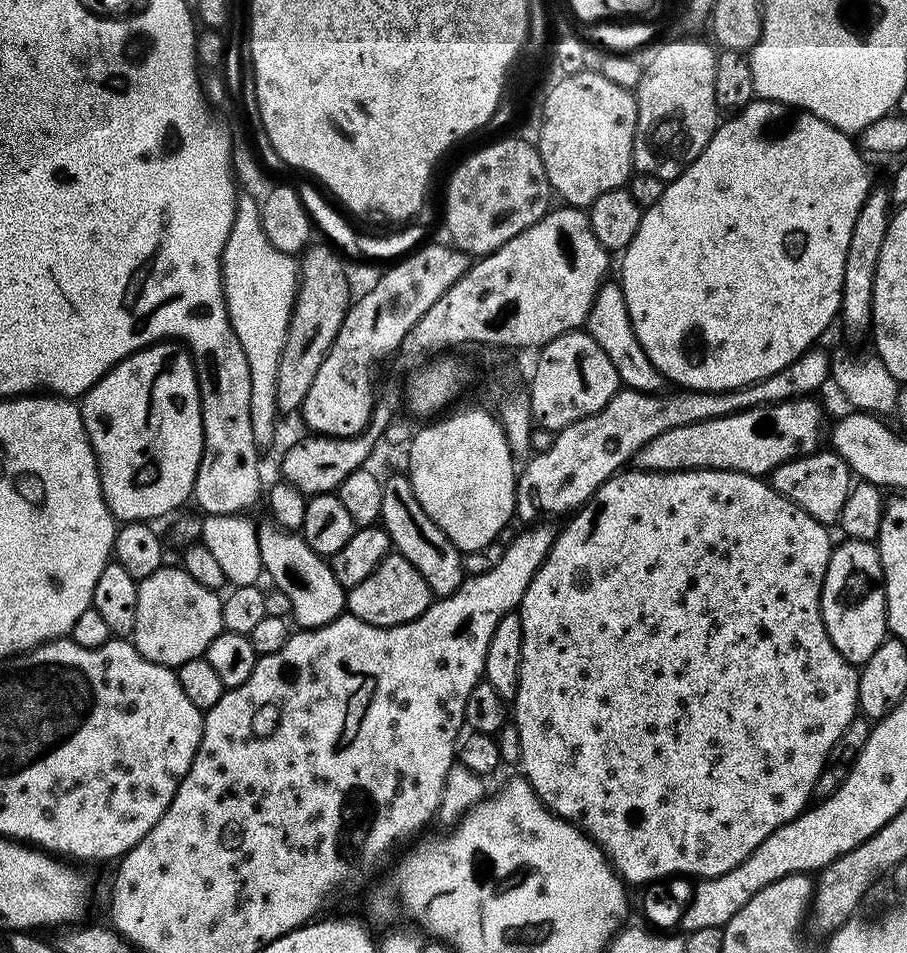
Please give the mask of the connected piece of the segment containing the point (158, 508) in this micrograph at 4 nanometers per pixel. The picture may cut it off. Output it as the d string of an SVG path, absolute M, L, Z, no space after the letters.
M157 342L120 360L84 393L79 410L88 441L96 455L104 501L117 521L156 522L159 516L193 499L192 487L204 453L204 431L196 364L185 345Z

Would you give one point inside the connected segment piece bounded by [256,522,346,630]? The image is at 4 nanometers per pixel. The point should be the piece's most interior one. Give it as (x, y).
(316, 597)

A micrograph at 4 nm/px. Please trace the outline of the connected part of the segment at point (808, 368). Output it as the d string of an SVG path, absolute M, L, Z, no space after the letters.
M813 346L808 348L801 354L798 359L794 362L790 362L789 364L784 364L783 366L777 367L776 371L772 373L770 376L763 376L761 380L756 380L752 384L745 384L743 388L731 388L728 392L703 392L702 390L698 390L697 388L686 388L683 390L672 390L676 392L672 392L669 396L664 396L665 394L653 394L650 392L639 392L638 390L634 390L633 388L624 388L623 390L616 392L614 394L614 398L610 398L610 402L606 402L606 406L602 410L598 410L598 414L594 414L593 416L587 416L586 418L582 418L578 422L574 422L570 426L566 426L560 432L555 433L551 437L552 445L549 448L544 448L535 453L519 469L518 479L516 482L516 510L514 513L515 519L520 520L528 520L524 522L536 522L541 518L552 518L548 516L564 516L567 517L569 514L575 513L577 509L581 506L588 503L589 500L592 499L592 495L597 492L598 489L604 485L611 476L615 476L617 472L621 471L625 467L624 464L631 461L636 455L640 453L642 450L642 446L646 446L646 442L650 442L650 438L658 438L658 434L662 434L666 430L670 430L674 426L686 426L687 424L693 424L694 422L706 422L710 418L722 418L726 414L734 414L735 412L745 412L748 408L757 408L758 406L762 406L763 404L777 404L778 402L782 402L783 400L799 400L801 396L812 396L816 394L816 391L819 390L820 387L825 383L826 385L829 383L830 377L832 375L832 356L830 352L827 352L826 349L820 348L821 346Z

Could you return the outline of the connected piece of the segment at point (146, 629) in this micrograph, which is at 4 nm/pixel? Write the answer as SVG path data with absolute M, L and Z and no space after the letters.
M161 566L157 572L139 581L138 618L134 618L134 630L130 640L147 660L175 670L181 664L201 659L207 653L210 642L214 642L216 635L225 631L225 627L222 622L221 597L202 586L202 582L194 582L194 578L190 578L190 574L186 574L183 567L168 567Z

